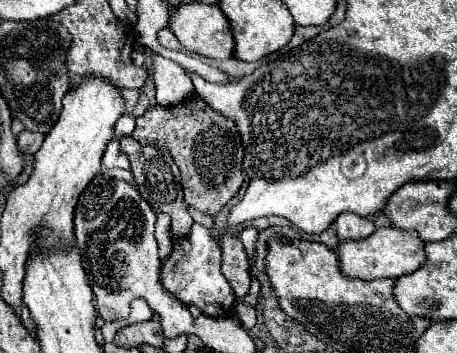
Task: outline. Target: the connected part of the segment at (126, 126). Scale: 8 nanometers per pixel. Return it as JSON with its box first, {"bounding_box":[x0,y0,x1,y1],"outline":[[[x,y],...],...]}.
{"bounding_box":[115,113,135,139],"outline":[[[125,113],[115,125],[115,139],[121,139],[123,135],[131,135],[133,129],[135,129],[135,117],[131,113]]]}

